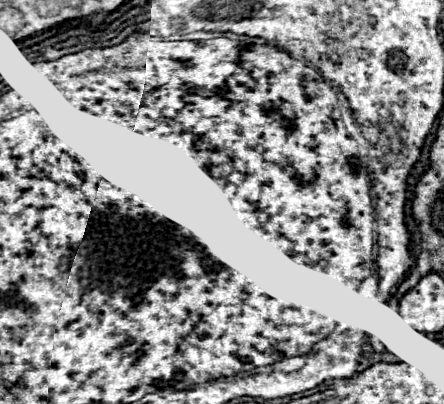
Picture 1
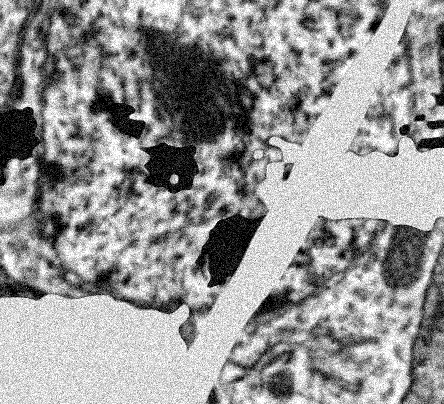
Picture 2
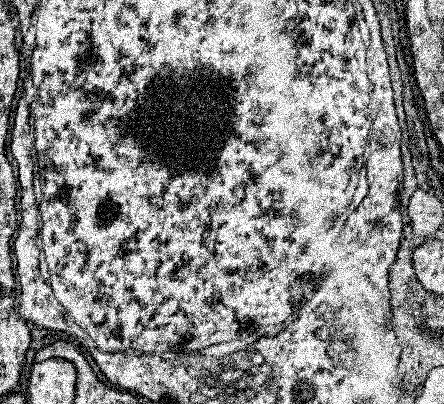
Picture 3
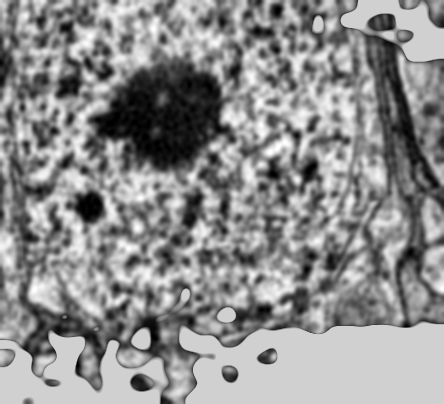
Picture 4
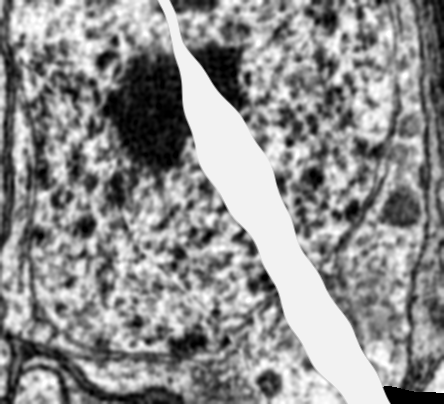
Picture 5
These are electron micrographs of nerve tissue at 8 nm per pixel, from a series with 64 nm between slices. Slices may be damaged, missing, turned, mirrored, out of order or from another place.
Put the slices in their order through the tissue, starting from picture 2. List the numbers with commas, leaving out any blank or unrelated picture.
2, 1, 5, 3, 4

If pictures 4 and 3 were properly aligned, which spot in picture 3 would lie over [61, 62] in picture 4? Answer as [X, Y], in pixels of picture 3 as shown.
[77, 67]

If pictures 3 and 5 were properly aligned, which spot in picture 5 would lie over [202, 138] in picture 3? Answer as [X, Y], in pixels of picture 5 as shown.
[170, 130]

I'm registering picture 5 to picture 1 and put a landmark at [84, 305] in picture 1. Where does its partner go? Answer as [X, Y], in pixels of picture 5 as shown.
[125, 56]

